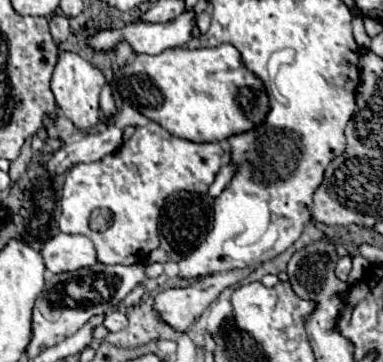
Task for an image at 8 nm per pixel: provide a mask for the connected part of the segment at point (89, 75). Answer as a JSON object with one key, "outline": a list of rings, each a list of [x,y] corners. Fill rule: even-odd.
{"outline":[[[58,51],[58,63],[52,73],[52,93],[56,97],[60,111],[68,119],[72,119],[76,127],[84,133],[90,131],[94,125],[98,125],[98,117],[100,117],[98,101],[100,101],[100,91],[104,83],[106,83],[106,77],[98,67],[94,67],[92,63],[88,63],[86,59],[82,59],[72,51]]]}

